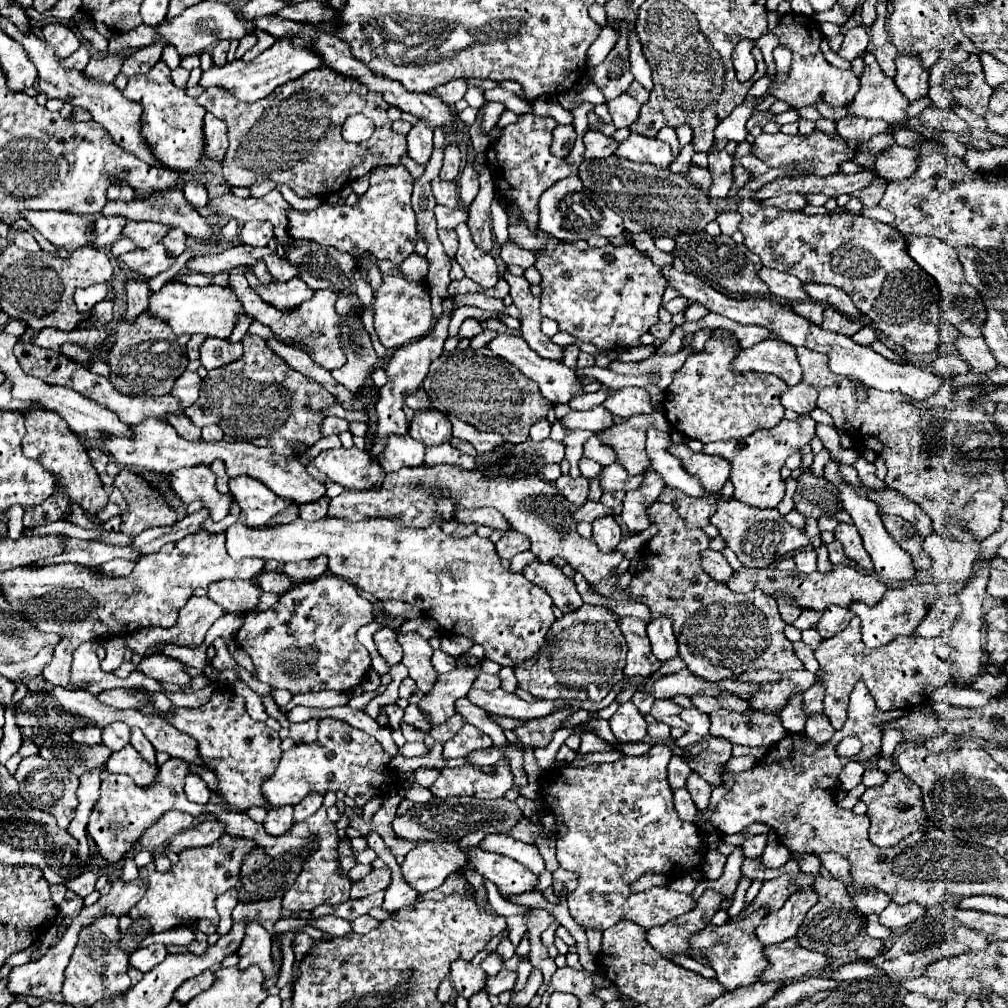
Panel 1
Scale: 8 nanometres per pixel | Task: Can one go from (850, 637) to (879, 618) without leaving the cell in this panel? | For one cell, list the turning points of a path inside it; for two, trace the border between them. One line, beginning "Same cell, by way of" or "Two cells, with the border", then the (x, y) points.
Two cells, with the border (855, 616), (860, 618), (862, 641), (864, 645), (871, 648), (888, 645), (888, 643), (895, 641), (899, 636), (918, 636)

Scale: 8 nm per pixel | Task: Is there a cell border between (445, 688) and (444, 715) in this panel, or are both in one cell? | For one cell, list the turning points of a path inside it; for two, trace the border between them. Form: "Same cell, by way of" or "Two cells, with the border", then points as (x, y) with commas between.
Same cell, by way of (436, 709)

